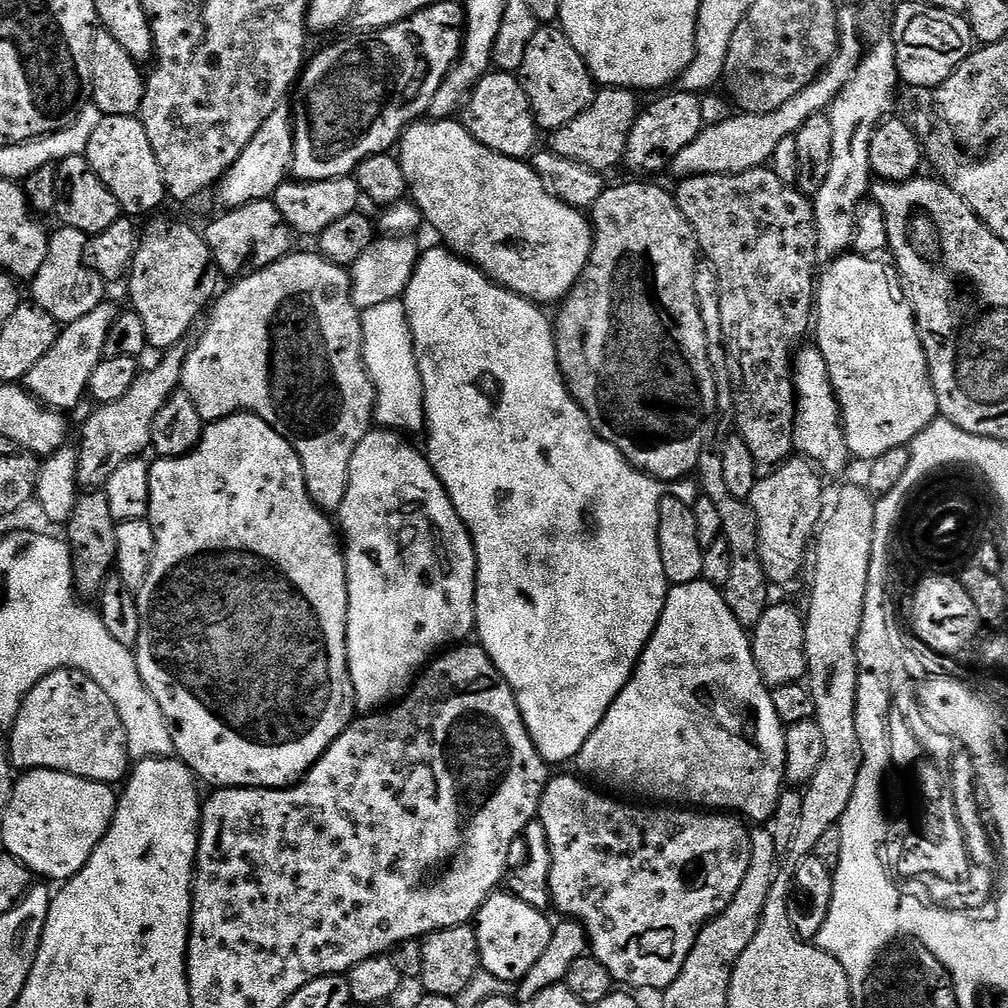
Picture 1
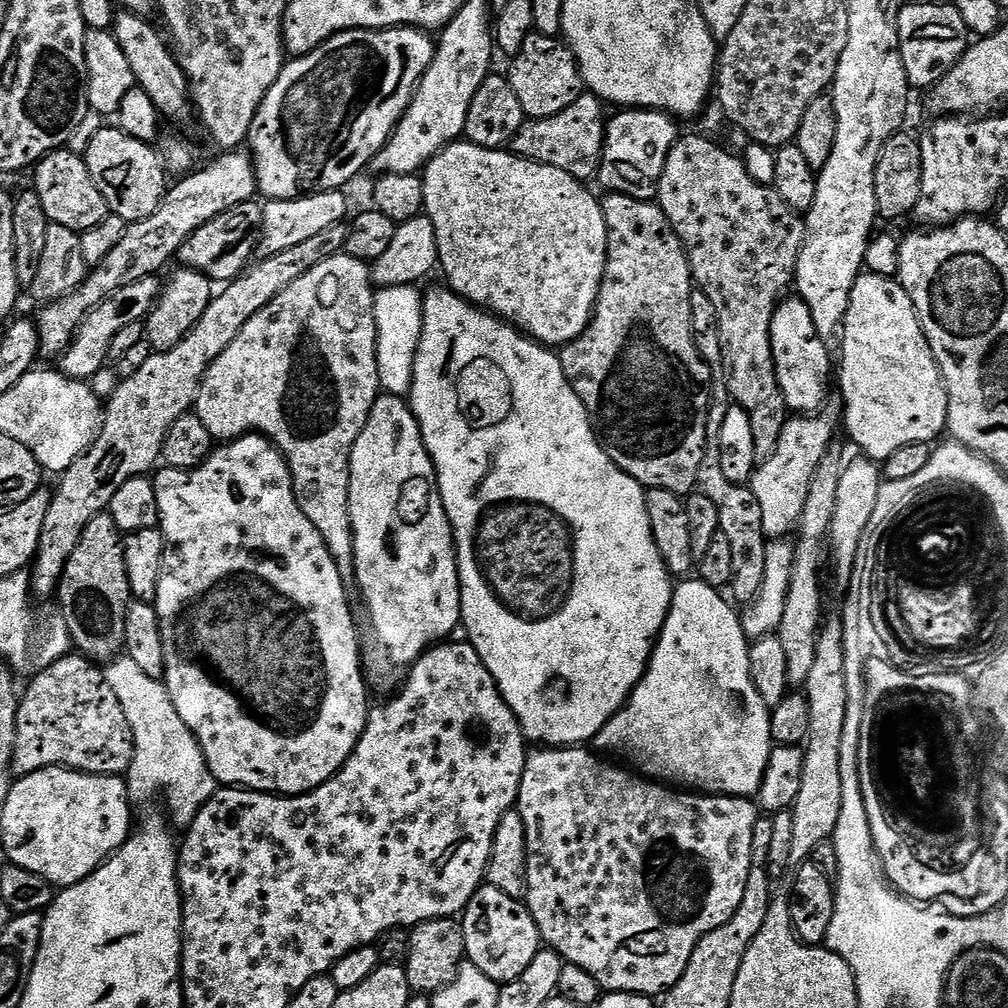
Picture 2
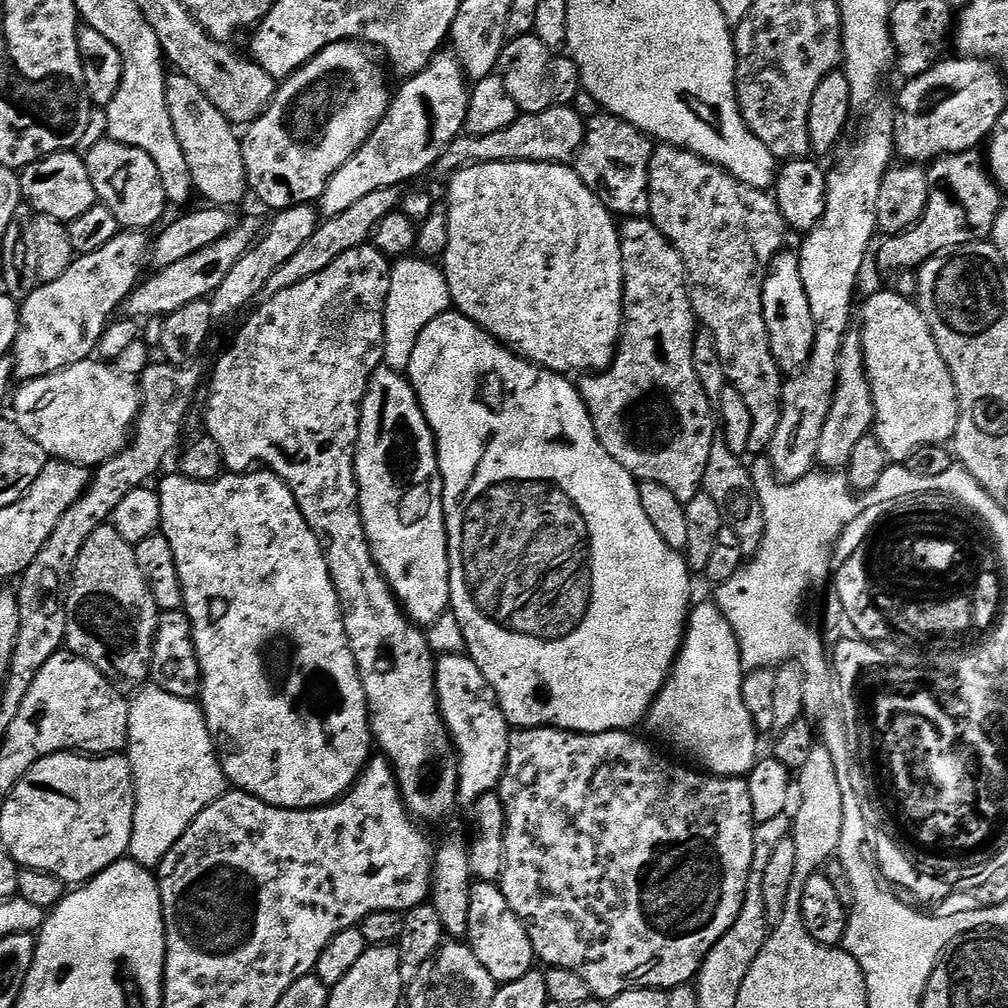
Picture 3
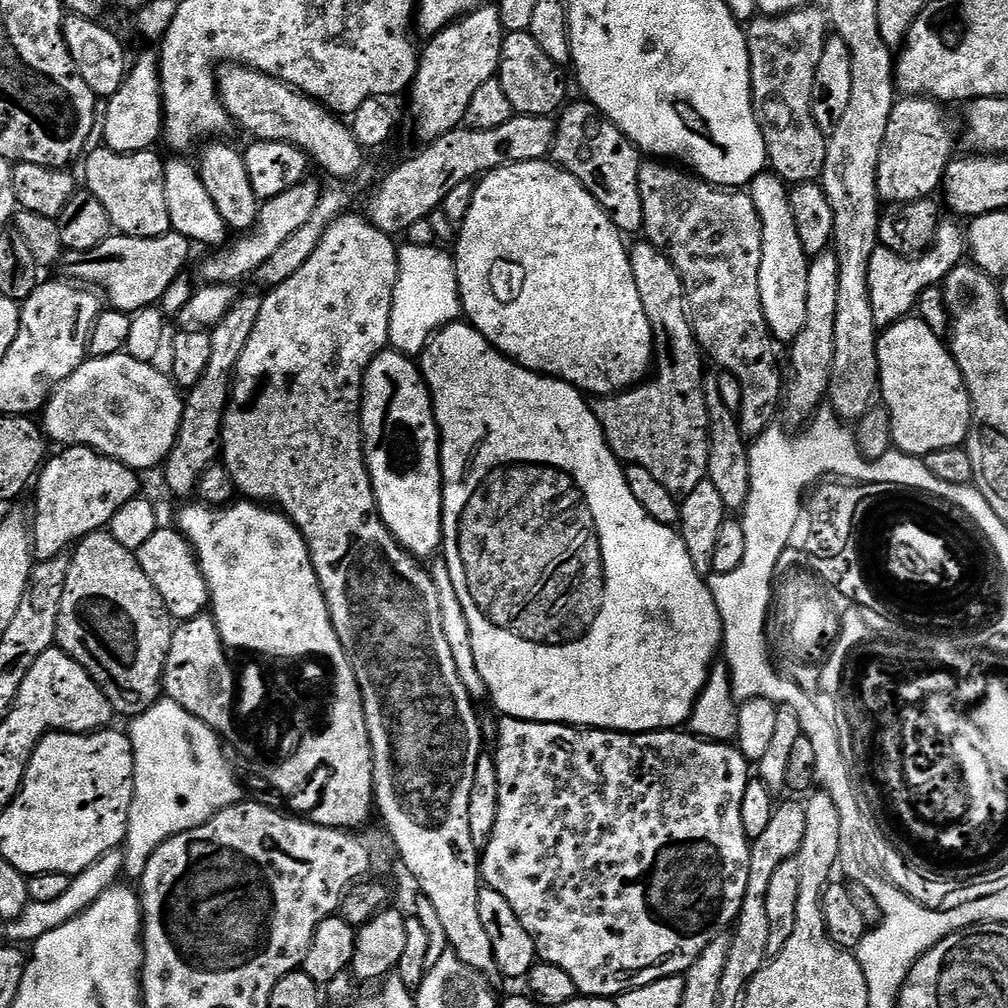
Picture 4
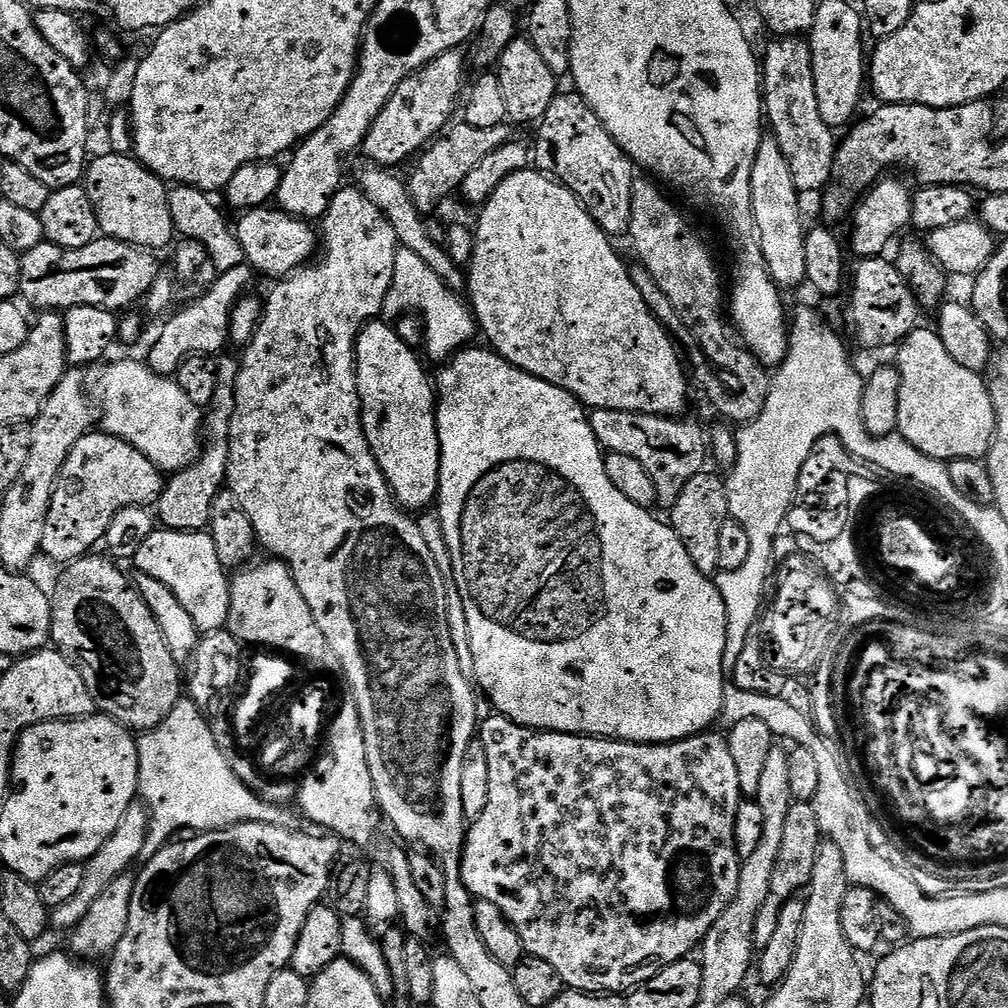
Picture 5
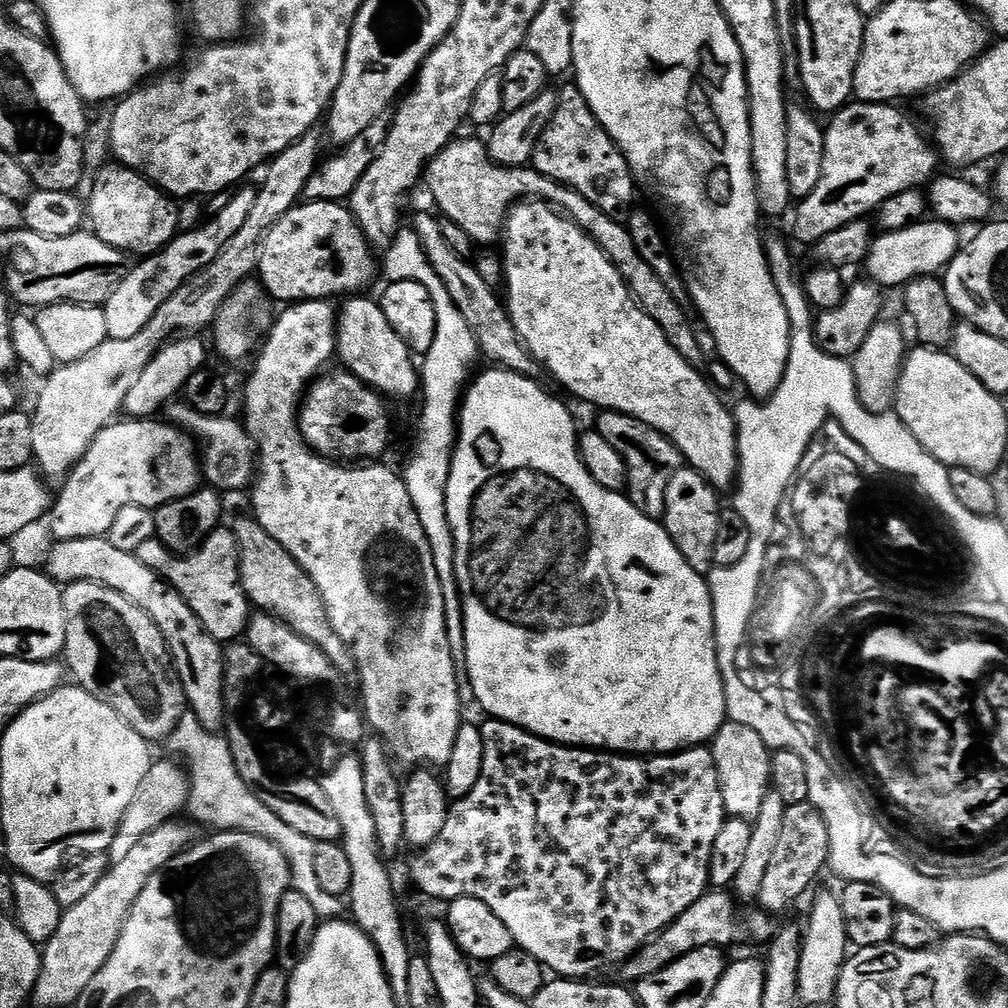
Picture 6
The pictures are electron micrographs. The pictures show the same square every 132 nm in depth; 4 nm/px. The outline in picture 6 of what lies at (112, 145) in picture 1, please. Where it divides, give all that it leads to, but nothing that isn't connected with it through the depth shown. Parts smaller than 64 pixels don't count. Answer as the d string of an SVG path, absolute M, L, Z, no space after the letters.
M105 166L101 169L94 182L94 192L86 201L86 220L91 231L102 238L102 242L125 254L133 252L136 258L159 252L175 238L181 227L180 216L176 213L177 201L134 170L115 167Z

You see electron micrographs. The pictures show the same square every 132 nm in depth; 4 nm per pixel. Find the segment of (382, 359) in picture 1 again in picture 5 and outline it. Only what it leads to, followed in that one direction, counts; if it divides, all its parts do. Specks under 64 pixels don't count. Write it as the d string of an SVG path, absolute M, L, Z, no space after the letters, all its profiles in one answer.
M401 248L394 258L394 282L390 282L390 290L386 294L383 319L396 322L403 312L420 312L424 319L424 352L432 360L447 362L465 346L473 343L472 335L477 335L476 317L472 315L469 305L457 293L454 293L414 254L414 250Z

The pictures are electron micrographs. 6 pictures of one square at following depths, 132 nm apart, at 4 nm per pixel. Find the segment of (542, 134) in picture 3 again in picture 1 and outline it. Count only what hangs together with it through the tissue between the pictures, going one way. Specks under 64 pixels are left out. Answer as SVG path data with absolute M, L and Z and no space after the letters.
M601 87L585 112L578 114L574 122L566 122L566 126L551 133L550 150L556 156L586 166L592 172L608 174L611 168L621 167L630 130L638 115L636 96L631 88Z

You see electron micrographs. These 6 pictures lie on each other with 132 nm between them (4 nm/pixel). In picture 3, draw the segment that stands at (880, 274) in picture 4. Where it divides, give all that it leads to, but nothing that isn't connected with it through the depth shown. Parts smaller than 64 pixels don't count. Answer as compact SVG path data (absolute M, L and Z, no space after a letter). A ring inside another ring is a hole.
M979 151L954 153L933 160L928 168L928 184L934 191L928 196L920 221L897 236L879 241L880 249L878 244L874 260L876 256L876 264L882 271L897 274L916 270L930 258L958 246L987 241L991 237L994 222L1002 210L1002 193L993 182ZM940 188L952 188L952 192L940 192Z

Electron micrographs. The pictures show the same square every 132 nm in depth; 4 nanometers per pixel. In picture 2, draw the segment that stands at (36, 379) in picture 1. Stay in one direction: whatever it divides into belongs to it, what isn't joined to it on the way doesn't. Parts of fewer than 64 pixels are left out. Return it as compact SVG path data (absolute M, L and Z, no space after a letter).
M159 275L138 278L138 282L130 282L130 286L114 290L114 294L110 294L110 298L106 298L98 307L92 309L82 322L71 346L59 357L59 371L72 380L91 381L92 376L109 363L110 342L114 342L114 334L118 334L118 330L123 330L125 326L130 326L130 322L147 321L161 291L162 280Z

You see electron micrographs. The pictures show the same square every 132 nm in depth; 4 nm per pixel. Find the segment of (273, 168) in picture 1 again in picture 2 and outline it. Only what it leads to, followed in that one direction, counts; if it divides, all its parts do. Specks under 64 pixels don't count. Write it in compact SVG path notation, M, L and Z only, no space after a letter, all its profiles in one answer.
M228 150L213 162L209 168L203 166L187 173L176 185L165 191L162 202L150 218L133 220L128 225L128 233L114 246L103 264L91 269L79 289L68 296L45 303L40 313L34 316L38 326L41 357L59 358L64 350L72 344L76 332L82 326L92 309L98 307L114 290L122 286L130 286L130 282L138 282L138 278L146 278L163 273L163 268L171 260L177 259L182 242L198 230L198 226L206 226L210 218L218 218L218 214L226 214L234 206L244 204L257 195L256 167L252 165L252 157L244 150Z

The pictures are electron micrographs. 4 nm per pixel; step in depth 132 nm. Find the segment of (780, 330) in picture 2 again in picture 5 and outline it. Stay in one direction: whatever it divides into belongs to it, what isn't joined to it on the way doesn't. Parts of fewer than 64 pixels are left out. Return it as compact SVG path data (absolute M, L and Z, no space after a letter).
M768 134L763 137L756 151L750 174L750 198L752 199L752 223L760 241L760 249L764 255L764 264L768 268L772 281L781 289L796 288L805 283L806 250L804 234L806 224L800 221L800 200L802 193L794 186L794 177L790 174L790 165L786 162L786 154L782 154L782 146L778 146L775 136Z

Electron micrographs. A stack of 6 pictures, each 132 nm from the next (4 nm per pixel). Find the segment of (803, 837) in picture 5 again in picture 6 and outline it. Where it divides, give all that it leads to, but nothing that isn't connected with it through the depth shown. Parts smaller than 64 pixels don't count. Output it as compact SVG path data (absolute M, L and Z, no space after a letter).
M810 803L788 805L786 818L782 818L782 834L778 837L778 846L762 878L759 907L769 914L777 914L786 911L799 896L807 897L808 887L819 878L820 871L825 871L829 854L830 835L826 819L819 810Z

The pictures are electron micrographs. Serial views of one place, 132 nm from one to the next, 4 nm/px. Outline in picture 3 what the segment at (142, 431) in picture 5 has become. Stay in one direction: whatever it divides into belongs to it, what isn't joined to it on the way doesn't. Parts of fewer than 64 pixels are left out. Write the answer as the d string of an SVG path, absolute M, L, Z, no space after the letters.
M89 358L60 372L21 383L11 397L10 412L26 438L34 438L49 458L99 466L128 447L130 429L140 415L140 402L139 387L129 377L121 376L111 363Z

